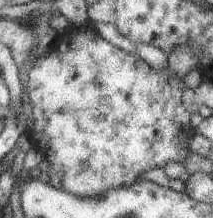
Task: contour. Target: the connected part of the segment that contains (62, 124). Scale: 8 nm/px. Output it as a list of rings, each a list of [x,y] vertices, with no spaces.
[[[88,26],[69,27],[62,34],[58,34],[54,39],[48,53],[44,57],[32,59],[32,65],[28,69],[27,88],[24,90],[30,106],[32,107],[32,121],[27,132],[29,142],[36,148],[41,150],[44,160],[50,165],[48,175],[50,181],[48,184],[56,189],[77,195],[81,198],[92,199],[98,195],[104,195],[106,191],[116,189],[118,187],[130,187],[132,183],[136,183],[140,179],[140,175],[144,172],[152,170],[156,167],[164,167],[164,163],[174,161],[174,163],[182,163],[182,159],[191,152],[189,149],[189,140],[197,133],[197,127],[190,126],[190,112],[186,111],[182,106],[182,91],[185,89],[182,78],[171,76],[168,67],[164,69],[152,69],[140,57],[140,55],[127,53],[121,48],[104,41],[100,35]]]

